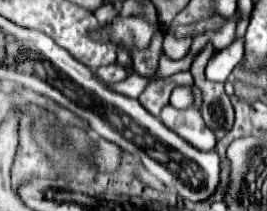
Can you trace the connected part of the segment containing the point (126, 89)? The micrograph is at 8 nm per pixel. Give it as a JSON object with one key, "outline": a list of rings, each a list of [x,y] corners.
{"outline":[[[134,73],[134,75],[126,77],[124,81],[110,85],[110,89],[118,91],[118,93],[122,93],[122,95],[126,95],[126,97],[134,97],[134,99],[136,99],[136,97],[140,97],[140,93],[148,87],[148,83],[150,83],[148,77],[142,77],[142,75],[138,75],[138,73]]]}

